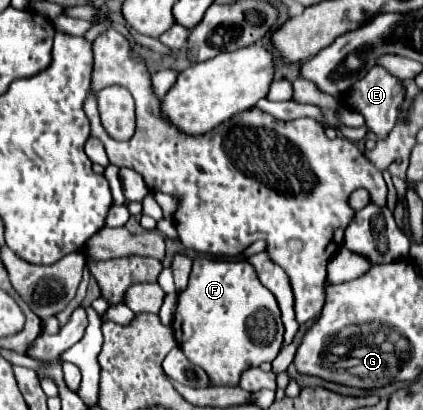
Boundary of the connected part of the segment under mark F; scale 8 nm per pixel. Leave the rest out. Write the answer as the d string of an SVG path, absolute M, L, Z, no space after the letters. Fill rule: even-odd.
M195 257L189 285L179 293L179 305L171 327L175 331L177 345L191 363L199 365L209 375L211 387L239 385L241 375L247 369L259 367L261 363L271 363L283 345L283 323L277 301L273 293L259 283L253 267L247 261L217 261L209 257Z

